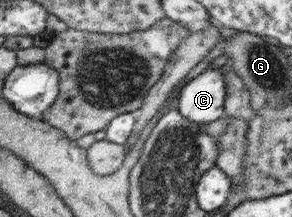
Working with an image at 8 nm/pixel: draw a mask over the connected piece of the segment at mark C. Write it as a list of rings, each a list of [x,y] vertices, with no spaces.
[[[208,68],[181,88],[178,110],[195,123],[213,123],[224,116],[225,98],[221,68]]]

